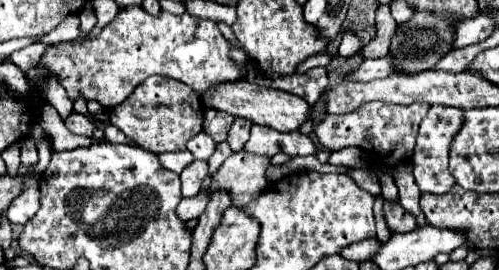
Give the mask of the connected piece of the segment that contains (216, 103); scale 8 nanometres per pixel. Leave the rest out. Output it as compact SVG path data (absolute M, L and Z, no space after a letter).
M233 81L233 83L223 83L217 87L211 87L211 91L205 91L201 95L201 99L203 99L205 107L221 109L233 117L243 117L243 119L249 119L251 123L273 127L281 133L297 131L307 119L311 119L311 111L313 111L313 107L305 99L301 99L293 93L271 89L271 87L261 87L261 85L249 83L249 81Z

